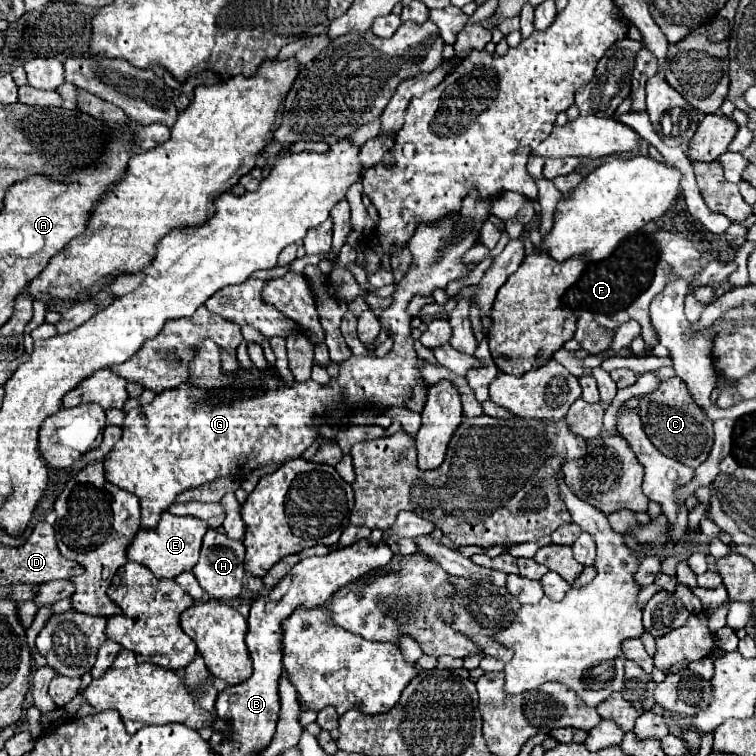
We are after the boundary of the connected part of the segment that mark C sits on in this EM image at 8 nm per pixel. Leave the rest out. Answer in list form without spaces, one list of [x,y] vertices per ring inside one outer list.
[[[678,377],[662,381],[656,391],[646,395],[646,399],[640,403],[640,417],[644,423],[646,435],[650,437],[654,447],[660,449],[660,453],[688,467],[702,465],[710,455],[710,449],[714,443],[712,421],[704,417],[704,411],[692,401],[688,387]]]

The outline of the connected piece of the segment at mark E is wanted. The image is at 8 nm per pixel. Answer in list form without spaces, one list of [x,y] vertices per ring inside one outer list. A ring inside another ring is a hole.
[[[162,513],[156,529],[140,529],[136,533],[132,545],[128,547],[128,559],[148,567],[160,579],[174,579],[196,565],[204,533],[206,529],[204,525],[200,525],[200,521],[196,521],[196,517],[176,517],[172,513]]]

